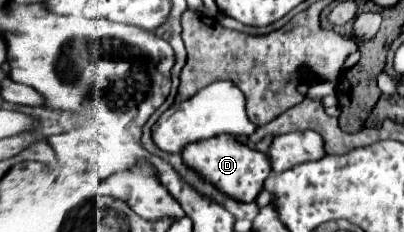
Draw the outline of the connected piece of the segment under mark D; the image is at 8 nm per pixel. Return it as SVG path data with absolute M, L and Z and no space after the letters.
M227 134L189 144L181 152L181 158L193 172L203 176L223 194L231 194L231 198L239 198L239 202L253 202L259 190L263 188L265 178L271 174L269 158L265 154L251 150L247 144L239 144L233 136Z

